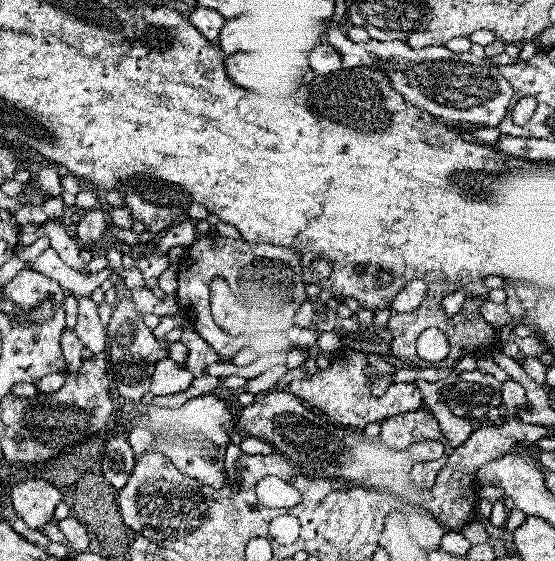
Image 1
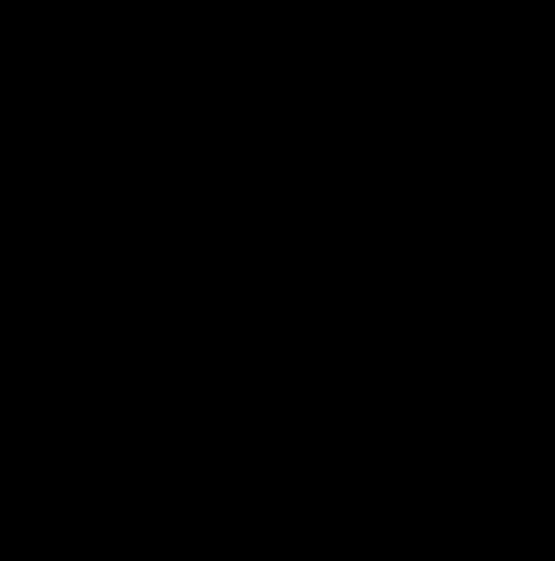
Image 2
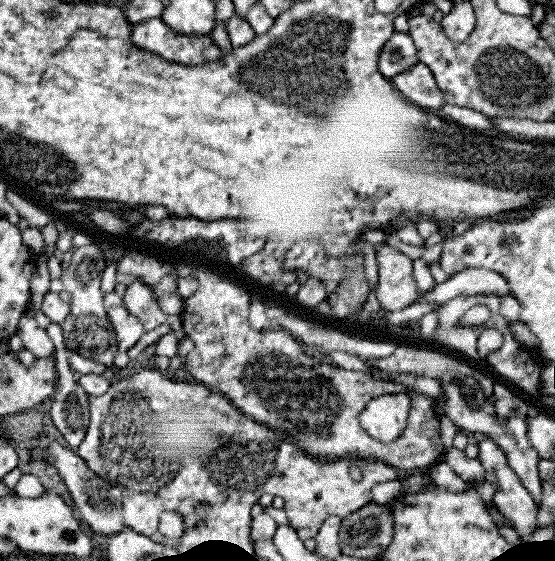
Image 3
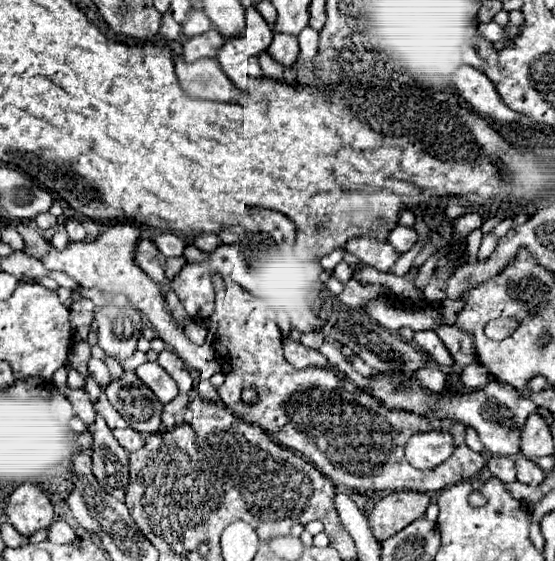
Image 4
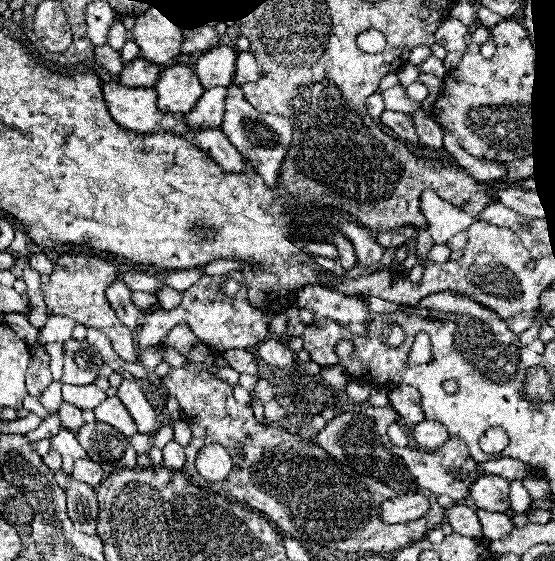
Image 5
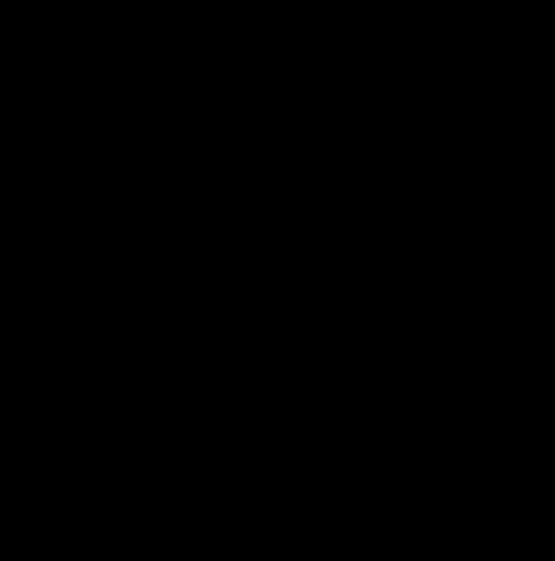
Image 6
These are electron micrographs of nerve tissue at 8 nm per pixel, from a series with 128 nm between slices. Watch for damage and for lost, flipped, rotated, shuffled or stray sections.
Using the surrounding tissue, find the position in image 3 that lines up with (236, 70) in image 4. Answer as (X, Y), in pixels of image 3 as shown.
(190, 31)

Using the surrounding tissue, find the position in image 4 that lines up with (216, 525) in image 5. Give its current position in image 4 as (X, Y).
(252, 462)

